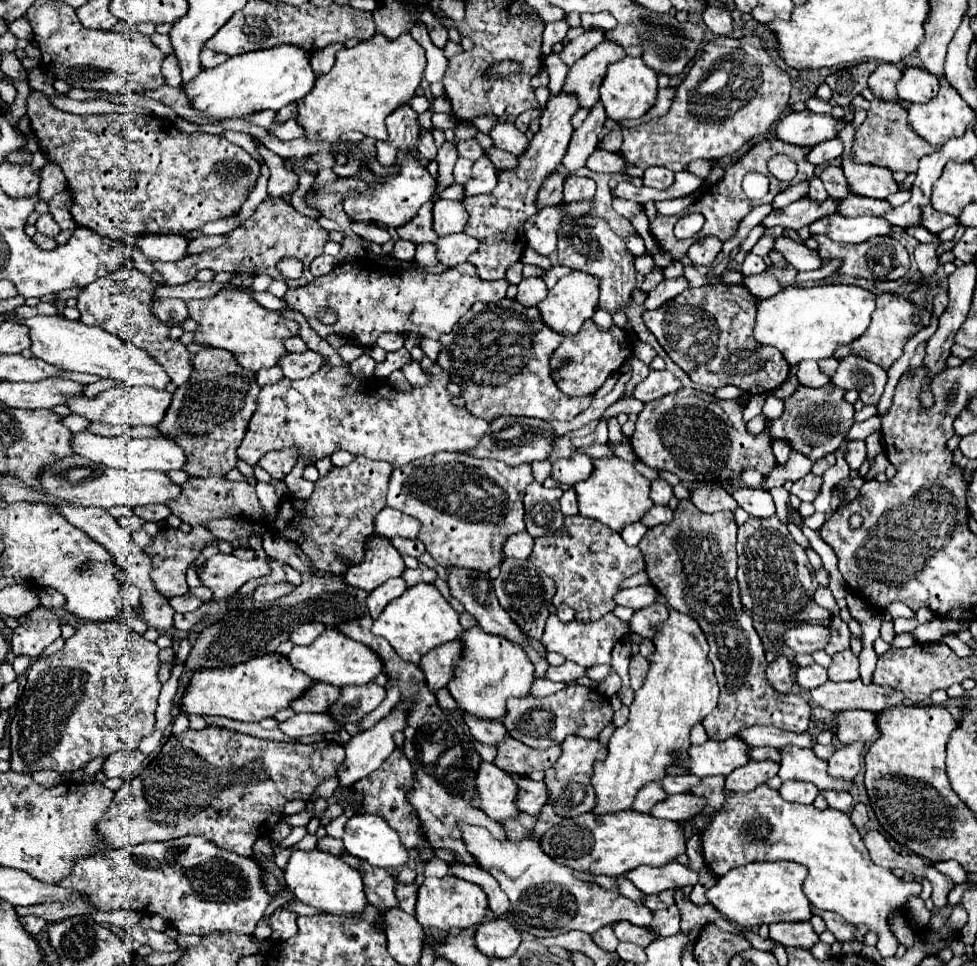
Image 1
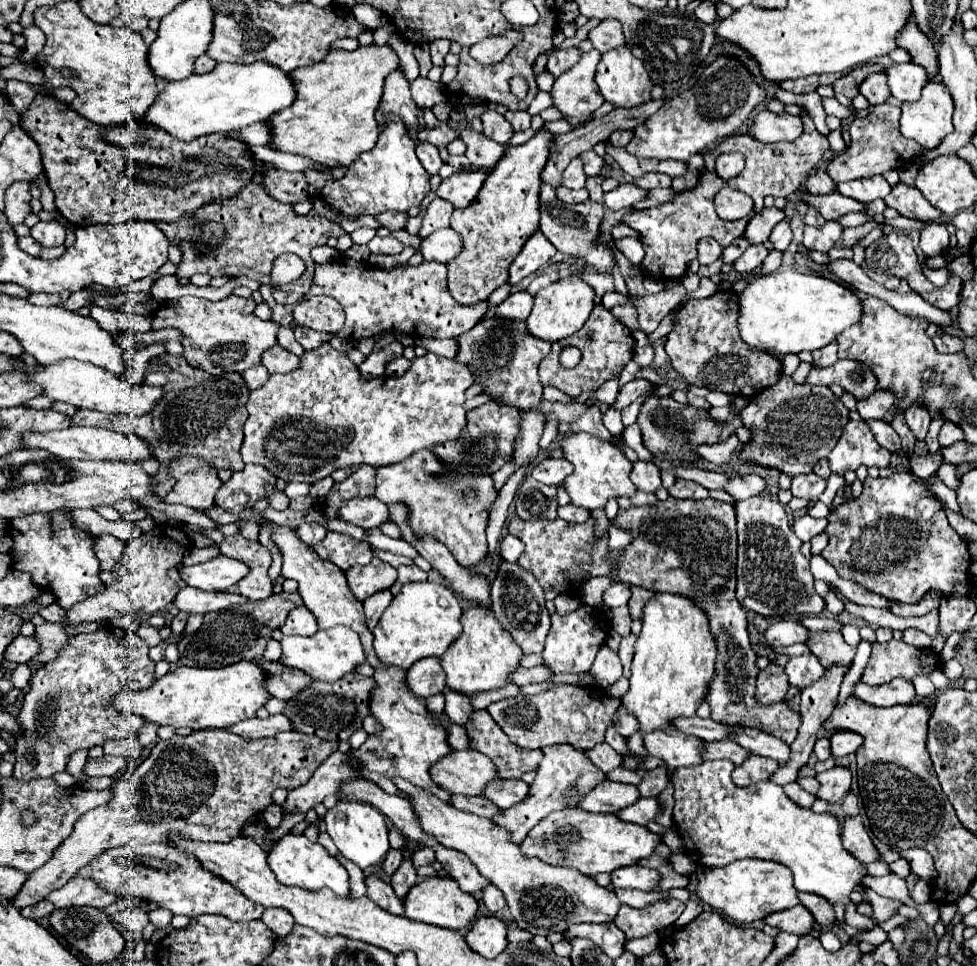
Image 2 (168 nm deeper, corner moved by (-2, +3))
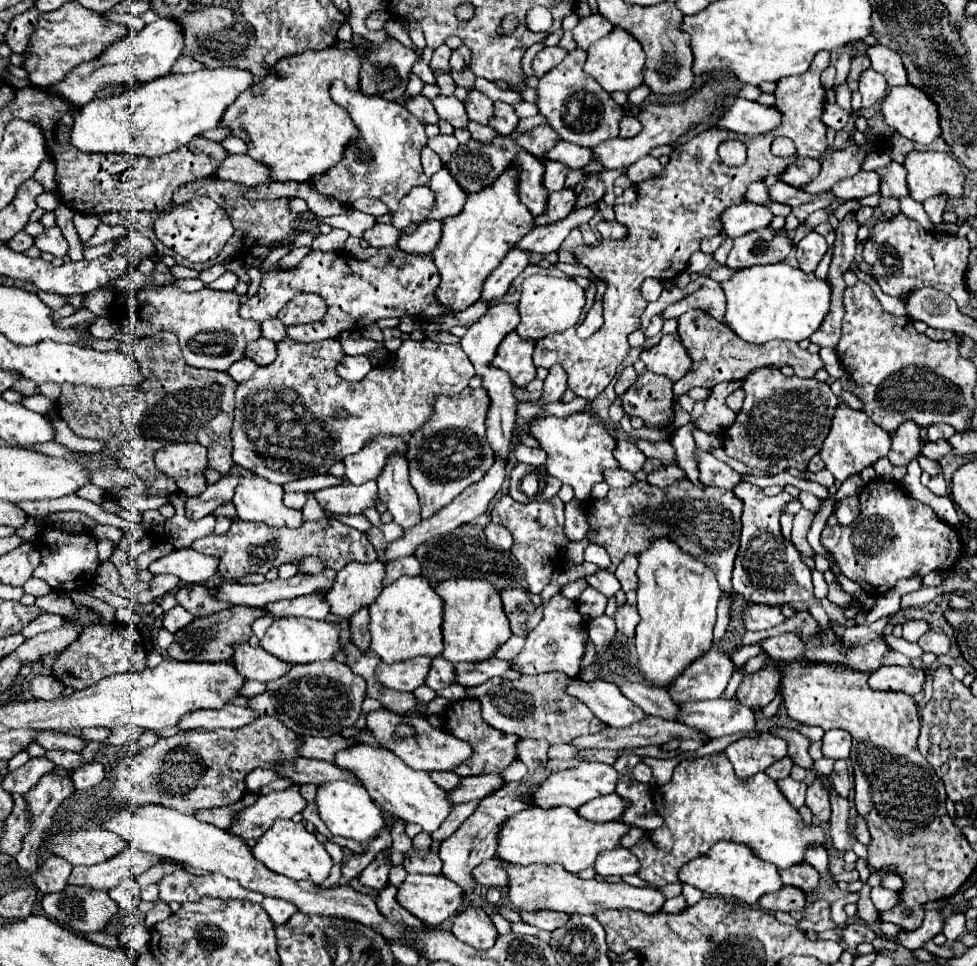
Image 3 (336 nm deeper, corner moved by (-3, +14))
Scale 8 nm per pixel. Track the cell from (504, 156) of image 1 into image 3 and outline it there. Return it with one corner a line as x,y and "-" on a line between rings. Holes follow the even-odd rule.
438,95
432,103
434,103
434,109
440,115
440,119
452,123
454,127
464,127
464,129
468,127
470,119
468,119
466,107
464,107
464,103
460,99
456,99
454,95
450,95
450,97

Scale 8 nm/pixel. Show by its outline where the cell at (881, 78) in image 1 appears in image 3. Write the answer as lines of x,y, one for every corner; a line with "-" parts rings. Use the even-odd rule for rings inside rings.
866,69
860,77
860,95
862,95
862,107
868,109
872,105
876,105
878,101
882,101
888,93
888,83
886,79
874,71
874,69

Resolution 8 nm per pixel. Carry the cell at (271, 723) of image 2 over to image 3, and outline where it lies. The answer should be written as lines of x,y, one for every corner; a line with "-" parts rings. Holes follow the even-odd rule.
226,705
226,709
218,711
198,711
182,717
178,723
180,731
192,731
192,729
240,729
250,723
254,723
260,717
258,711
250,707
236,707

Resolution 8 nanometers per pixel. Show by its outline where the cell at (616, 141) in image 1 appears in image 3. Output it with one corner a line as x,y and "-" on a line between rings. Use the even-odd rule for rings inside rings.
624,115
624,117
620,119
620,135
622,135
622,137
632,137
632,135
636,135
640,129
642,129
642,127
640,127
640,123
638,123
638,119
636,119
634,115

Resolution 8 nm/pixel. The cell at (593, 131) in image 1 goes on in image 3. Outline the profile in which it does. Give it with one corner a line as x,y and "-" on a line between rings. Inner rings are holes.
550,161
546,163
546,175
544,175
544,185
548,191
558,191
564,187
566,177
568,177
570,169
564,163
558,161

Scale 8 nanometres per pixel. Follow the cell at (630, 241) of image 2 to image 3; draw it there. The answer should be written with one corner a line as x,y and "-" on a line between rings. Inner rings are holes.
602,221
598,223
598,233
604,239
624,239
628,235
628,229
618,221

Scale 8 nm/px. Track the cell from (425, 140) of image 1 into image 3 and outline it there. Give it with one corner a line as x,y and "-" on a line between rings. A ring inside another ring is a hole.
424,147
424,149
422,149
422,167
424,167
424,173
426,173
426,175
434,175
434,173
440,171
444,165
442,165
440,157
438,157
430,147

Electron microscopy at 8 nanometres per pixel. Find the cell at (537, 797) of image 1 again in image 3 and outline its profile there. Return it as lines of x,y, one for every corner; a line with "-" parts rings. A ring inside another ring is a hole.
486,773
486,775
476,775
476,777
464,777
460,787
456,791
450,791
450,797
454,797
454,801
458,803
466,803
466,801
480,801
492,793
496,793
498,789
502,789
506,781
502,779
502,775
498,773

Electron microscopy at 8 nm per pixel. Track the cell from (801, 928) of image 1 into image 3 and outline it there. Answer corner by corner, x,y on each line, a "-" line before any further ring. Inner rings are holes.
782,887
778,893
770,893
770,895
762,897
760,905
766,911
786,911
786,913
804,911
806,893
798,887

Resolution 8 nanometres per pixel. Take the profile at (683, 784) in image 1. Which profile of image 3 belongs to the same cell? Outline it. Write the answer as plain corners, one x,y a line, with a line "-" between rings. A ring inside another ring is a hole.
638,763
634,767
634,779
640,781
640,783
650,783
650,779
652,779
652,767
646,765
646,763

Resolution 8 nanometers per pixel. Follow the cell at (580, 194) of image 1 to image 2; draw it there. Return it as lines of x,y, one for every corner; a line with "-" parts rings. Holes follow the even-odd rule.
559,186
559,188
557,188
557,198
559,198
561,202
575,204
575,202
585,202
585,200
589,200
589,192
587,192
585,188
581,188
581,190
569,190
569,188

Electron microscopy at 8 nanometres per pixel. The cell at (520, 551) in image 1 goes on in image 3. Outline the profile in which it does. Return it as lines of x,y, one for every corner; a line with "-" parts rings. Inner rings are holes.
490,523
490,525
486,527
486,537
488,537
496,547
500,547
500,549
510,549
512,543
514,543
512,533
510,533
506,527
496,525
496,523

